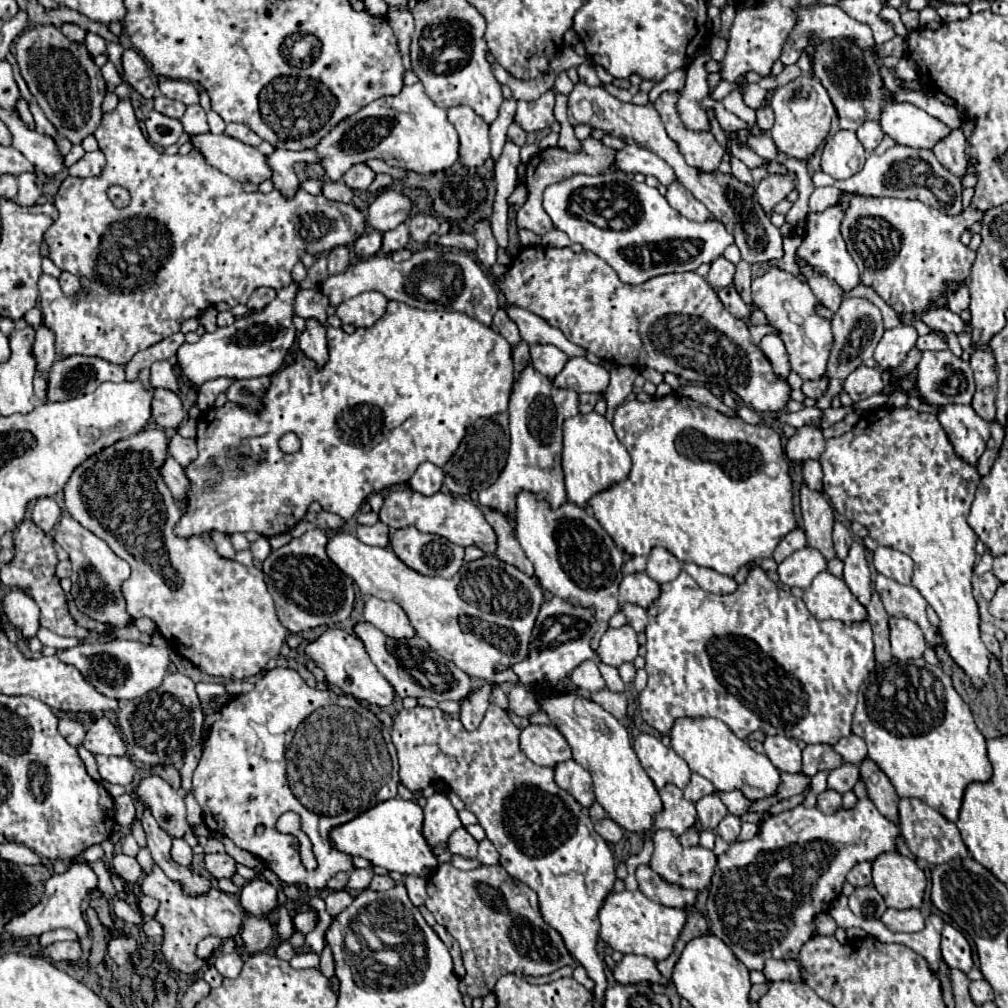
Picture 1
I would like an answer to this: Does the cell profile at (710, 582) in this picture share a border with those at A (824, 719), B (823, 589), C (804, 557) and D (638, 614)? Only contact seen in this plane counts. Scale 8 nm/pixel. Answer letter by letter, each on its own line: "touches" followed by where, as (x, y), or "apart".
A: touches (703, 588)
B: apart
C: apart
D: apart

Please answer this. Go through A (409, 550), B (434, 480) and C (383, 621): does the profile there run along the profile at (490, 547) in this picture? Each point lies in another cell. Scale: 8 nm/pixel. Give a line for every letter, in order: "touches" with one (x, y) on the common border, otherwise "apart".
A: touches (429, 533)
B: touches (420, 493)
C: apart

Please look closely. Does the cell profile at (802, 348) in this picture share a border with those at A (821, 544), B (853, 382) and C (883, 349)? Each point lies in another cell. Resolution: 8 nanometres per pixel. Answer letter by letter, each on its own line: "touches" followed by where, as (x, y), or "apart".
A: apart
B: apart
C: apart

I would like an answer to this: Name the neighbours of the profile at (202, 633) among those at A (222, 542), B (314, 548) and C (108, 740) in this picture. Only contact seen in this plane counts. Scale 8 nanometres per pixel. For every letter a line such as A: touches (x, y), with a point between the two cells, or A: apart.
A: touches (217, 552)
B: touches (273, 600)
C: apart

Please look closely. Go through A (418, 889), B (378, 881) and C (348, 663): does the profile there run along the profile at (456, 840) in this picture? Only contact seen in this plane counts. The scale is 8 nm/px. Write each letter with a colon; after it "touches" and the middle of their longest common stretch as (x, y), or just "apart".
A: apart
B: apart
C: apart

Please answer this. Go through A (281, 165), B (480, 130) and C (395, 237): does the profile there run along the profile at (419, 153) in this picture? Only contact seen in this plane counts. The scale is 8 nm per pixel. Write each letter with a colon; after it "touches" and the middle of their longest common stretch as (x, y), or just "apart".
A: touches (316, 154)
B: touches (456, 132)
C: apart

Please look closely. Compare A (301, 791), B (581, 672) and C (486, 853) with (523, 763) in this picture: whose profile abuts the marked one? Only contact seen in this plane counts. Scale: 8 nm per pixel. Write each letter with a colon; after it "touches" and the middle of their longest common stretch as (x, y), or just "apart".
A: touches (395, 755)
B: apart
C: touches (494, 848)

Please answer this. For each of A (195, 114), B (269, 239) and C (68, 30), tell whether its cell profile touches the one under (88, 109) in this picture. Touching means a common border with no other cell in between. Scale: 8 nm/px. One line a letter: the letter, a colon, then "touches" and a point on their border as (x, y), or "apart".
A: apart
B: touches (100, 123)
C: touches (69, 38)

